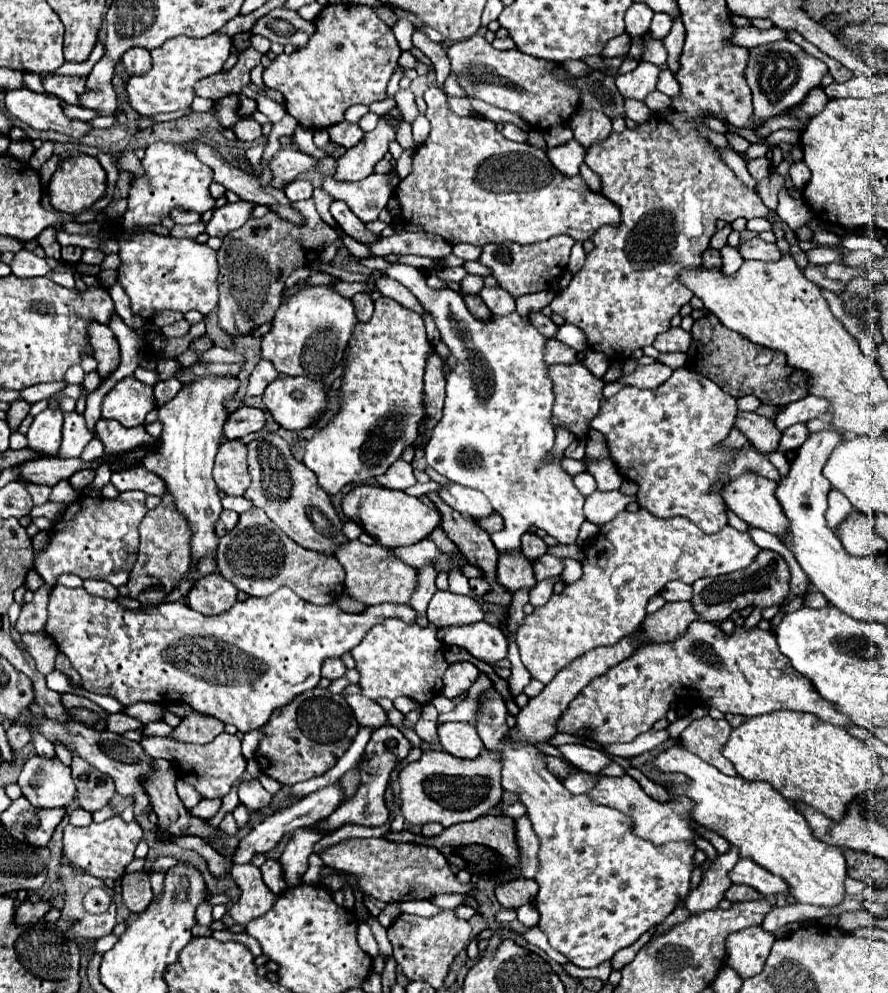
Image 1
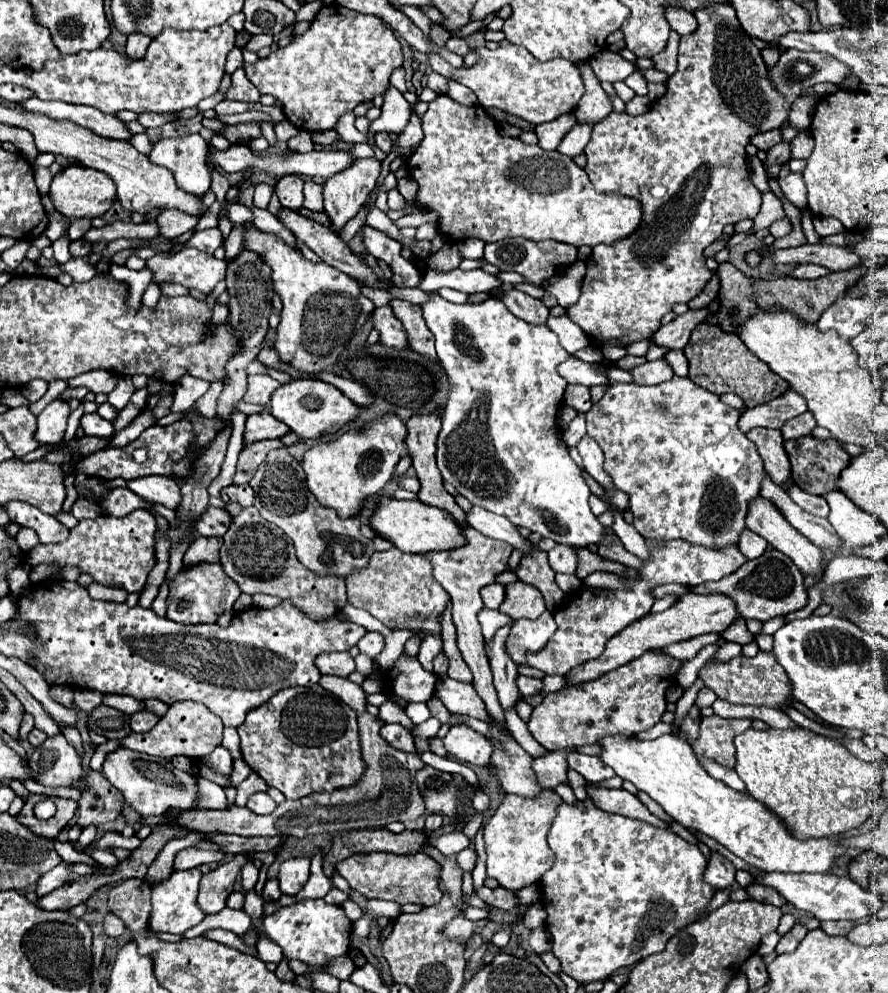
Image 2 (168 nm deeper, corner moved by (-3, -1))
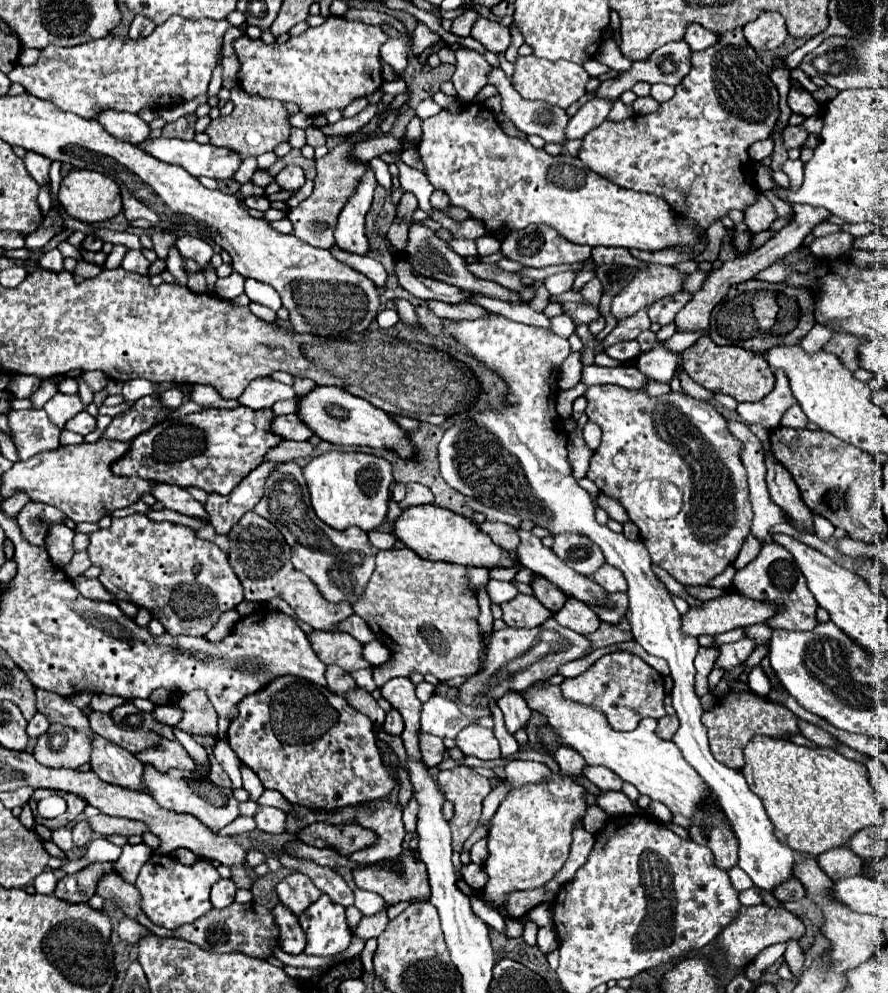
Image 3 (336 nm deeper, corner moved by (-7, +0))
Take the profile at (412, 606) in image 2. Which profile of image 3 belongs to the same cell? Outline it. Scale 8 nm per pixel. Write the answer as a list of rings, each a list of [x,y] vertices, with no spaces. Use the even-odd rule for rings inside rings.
[[[410,548],[382,550],[362,600],[354,602],[352,608],[392,652],[392,660],[374,670],[378,688],[390,678],[412,672],[430,672],[442,682],[454,676],[470,678],[480,668],[482,640],[476,622],[480,610],[466,580],[466,566],[422,560]]]

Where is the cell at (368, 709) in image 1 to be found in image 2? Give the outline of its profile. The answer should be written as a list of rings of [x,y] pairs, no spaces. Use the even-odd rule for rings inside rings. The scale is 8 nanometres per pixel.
[[[322,675],[320,685],[334,693],[336,697],[340,697],[342,701],[346,701],[346,705],[350,705],[354,711],[362,713],[366,711],[366,699],[362,695],[362,687],[344,679],[344,677],[336,677],[336,675]]]

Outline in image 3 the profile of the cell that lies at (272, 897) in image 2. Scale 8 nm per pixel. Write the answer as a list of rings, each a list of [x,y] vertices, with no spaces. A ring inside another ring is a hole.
[[[280,902],[270,912],[272,912],[274,924],[278,928],[278,938],[280,938],[282,950],[288,954],[300,954],[306,946],[306,936],[298,924],[298,918]]]

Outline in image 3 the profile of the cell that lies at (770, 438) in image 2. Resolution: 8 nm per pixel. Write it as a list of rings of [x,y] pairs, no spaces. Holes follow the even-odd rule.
[[[768,446],[766,452],[766,484],[770,490],[772,500],[794,520],[798,530],[812,530],[812,512],[810,508],[806,508],[802,504],[802,496],[798,492],[798,486],[794,484],[794,478],[788,476],[786,468],[782,468],[782,464],[778,464],[778,460],[774,460],[772,448]]]

